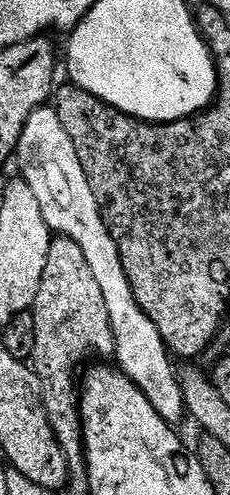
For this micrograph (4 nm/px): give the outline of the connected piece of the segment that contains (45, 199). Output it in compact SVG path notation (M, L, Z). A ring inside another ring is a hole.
M42 106L29 115L17 143L16 160L21 167L20 179L31 186L50 233L74 240L79 250L83 250L83 258L87 258L87 266L91 266L95 282L99 282L103 302L107 302L111 330L115 334L116 363L147 396L147 402L159 410L159 418L171 425L180 425L180 420L184 421L187 413L181 381L175 368L173 372L171 353L165 347L159 330L155 330L155 322L143 314L135 302L135 294L131 294L131 282L127 282L119 250L103 222L99 202L95 202L95 194L91 194L91 182L87 182L87 174L83 174L79 154L75 154L75 146L67 130L63 130L63 122L59 122L56 107Z

